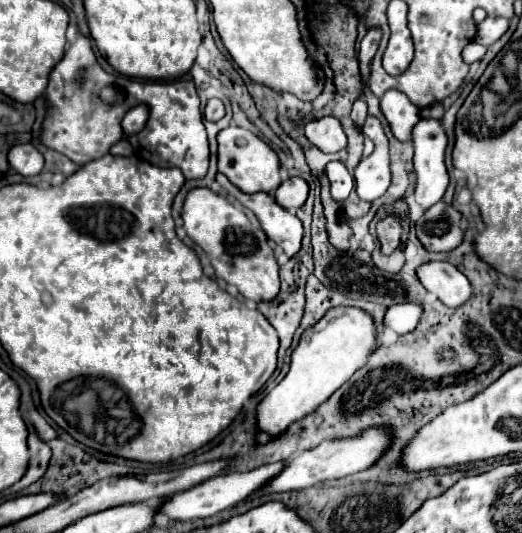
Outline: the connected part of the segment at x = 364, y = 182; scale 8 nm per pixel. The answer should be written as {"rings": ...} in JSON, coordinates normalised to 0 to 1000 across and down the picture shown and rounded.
{"rings":[[[713,218],[701,221],[693,236],[693,251],[705,255],[720,270],[720,278],[705,296],[693,296],[678,319],[682,364],[690,375],[716,379],[720,371],[732,371],[751,345],[743,259],[736,251],[732,233]]]}

